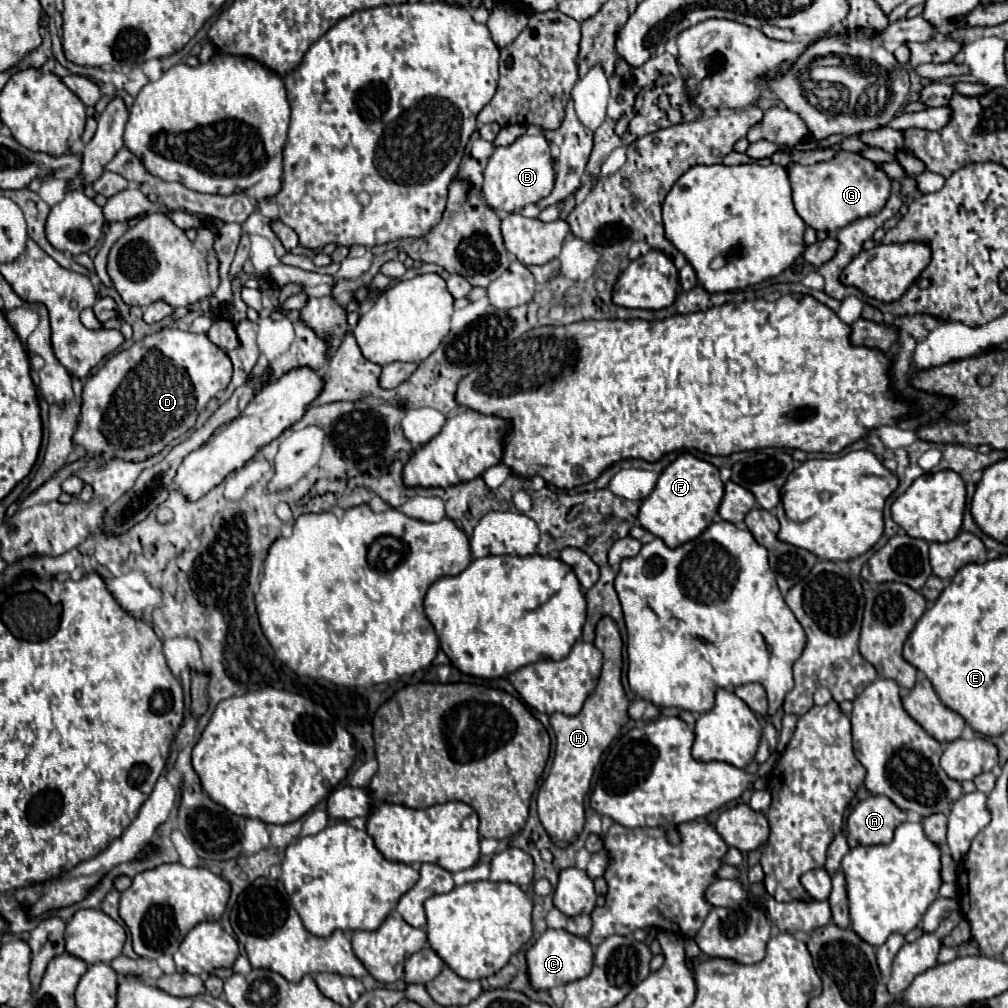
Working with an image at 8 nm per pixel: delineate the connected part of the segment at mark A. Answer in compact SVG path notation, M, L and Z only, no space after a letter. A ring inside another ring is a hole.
M867 797L867 799L859 801L853 807L853 811L849 813L849 817L845 821L847 843L849 843L849 847L857 847L857 843L859 845L883 845L883 843L891 843L895 827L899 827L905 821L907 821L905 811L895 807L887 797Z

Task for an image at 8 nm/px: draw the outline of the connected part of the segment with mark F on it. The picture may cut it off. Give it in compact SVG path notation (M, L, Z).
M683 453L661 473L651 495L643 499L637 519L643 529L663 539L667 547L679 547L691 539L697 539L713 523L721 499L723 481L719 477L719 469L693 457L691 453Z

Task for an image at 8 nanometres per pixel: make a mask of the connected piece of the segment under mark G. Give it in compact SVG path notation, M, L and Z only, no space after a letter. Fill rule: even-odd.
M839 153L827 163L807 167L791 165L789 179L797 215L805 221L805 225L827 233L835 233L859 217L875 215L885 205L891 191L891 181L879 165L859 157L857 153Z

